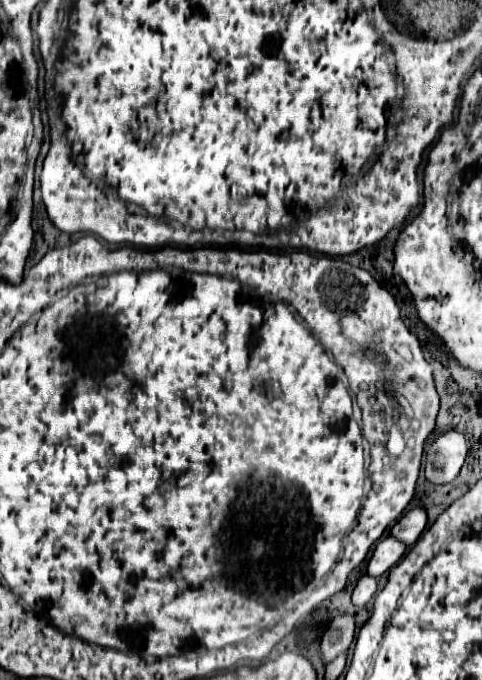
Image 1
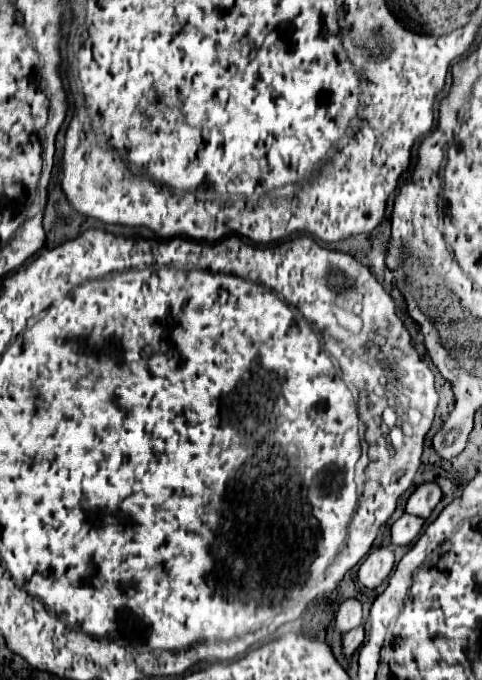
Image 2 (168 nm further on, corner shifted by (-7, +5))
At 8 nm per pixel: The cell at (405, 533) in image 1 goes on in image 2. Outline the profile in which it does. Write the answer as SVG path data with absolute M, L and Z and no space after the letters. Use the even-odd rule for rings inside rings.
M423 483L409 497L405 513L421 517L421 519L429 519L431 511L435 509L435 505L439 501L441 501L441 489L439 489L439 485L437 483Z

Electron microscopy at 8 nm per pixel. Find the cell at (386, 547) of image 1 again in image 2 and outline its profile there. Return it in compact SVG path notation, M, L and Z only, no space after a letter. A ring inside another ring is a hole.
M403 515L401 519L397 519L391 527L391 547L407 547L413 539L417 539L417 535L423 529L423 519L413 517L413 515Z

